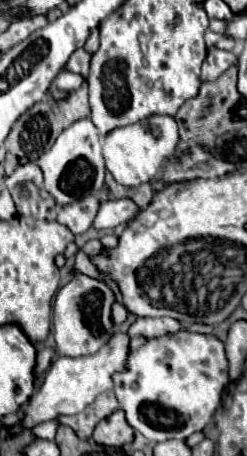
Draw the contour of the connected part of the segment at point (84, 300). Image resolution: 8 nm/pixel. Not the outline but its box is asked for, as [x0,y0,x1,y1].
[54,273,114,357]

